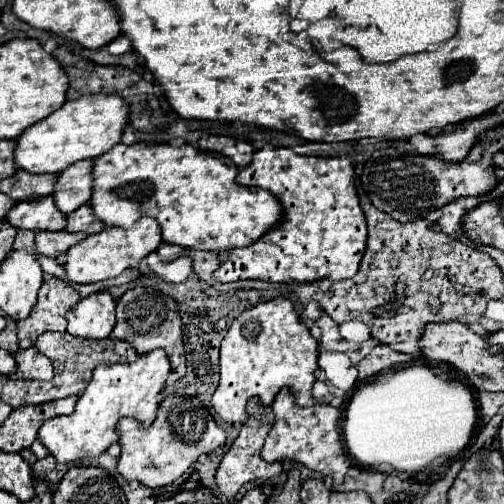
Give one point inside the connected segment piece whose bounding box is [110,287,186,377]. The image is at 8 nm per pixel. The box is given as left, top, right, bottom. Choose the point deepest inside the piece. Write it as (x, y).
(147, 319)

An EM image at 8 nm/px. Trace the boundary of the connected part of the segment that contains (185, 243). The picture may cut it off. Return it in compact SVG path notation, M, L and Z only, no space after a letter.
M134 143L114 145L106 155L94 159L92 177L92 199L90 209L96 219L104 225L112 227L130 227L140 217L152 217L162 227L162 241L174 243L186 249L204 249L204 251L228 251L234 247L246 247L254 243L262 233L266 233L280 219L282 209L278 207L278 199L264 189L248 189L238 187L234 181L238 167L226 159L226 155L204 153L184 143L180 147L172 147L168 143Z

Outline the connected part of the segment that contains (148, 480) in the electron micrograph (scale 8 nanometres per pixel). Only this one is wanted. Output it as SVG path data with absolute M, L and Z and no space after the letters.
M168 395L160 405L154 423L148 429L138 427L134 419L118 423L118 443L122 447L118 459L118 473L128 481L138 481L144 487L166 487L174 483L202 453L212 453L226 441L226 433L214 423L204 403L196 397Z

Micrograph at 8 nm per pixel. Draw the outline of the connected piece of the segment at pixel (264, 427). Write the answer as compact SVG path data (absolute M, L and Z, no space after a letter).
M250 399L248 401L248 421L242 425L242 431L240 431L240 435L236 437L236 441L232 443L232 447L224 453L224 457L222 457L222 463L220 463L220 467L218 467L218 471L216 471L216 485L218 485L218 489L220 489L220 493L228 499L228 501L232 501L234 497L236 497L236 493L240 491L240 487L242 485L246 485L246 483L250 483L250 481L254 481L254 479L270 479L270 477L278 477L280 475L280 471L282 471L282 465L280 463L266 463L266 461L262 461L262 457L260 457L260 449L262 449L262 443L264 443L264 439L266 439L266 435L268 435L268 431L270 431L270 427L272 427L272 411L268 409L268 407L260 407L260 403L258 403L258 399Z

